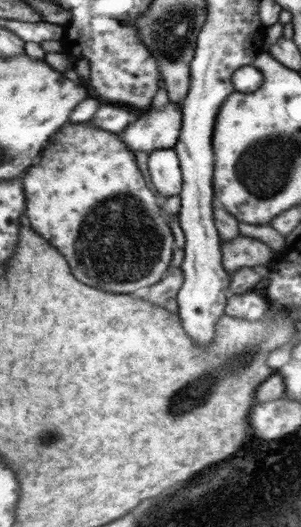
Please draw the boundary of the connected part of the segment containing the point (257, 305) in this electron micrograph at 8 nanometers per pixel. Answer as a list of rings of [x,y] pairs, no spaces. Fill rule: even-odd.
[[[249,290],[228,298],[228,304],[225,305],[225,315],[237,320],[257,322],[257,320],[261,320],[263,310],[267,306],[265,296],[254,290]]]

